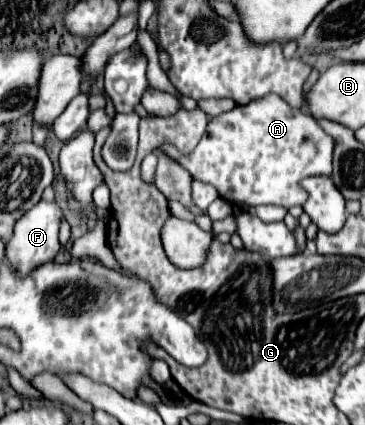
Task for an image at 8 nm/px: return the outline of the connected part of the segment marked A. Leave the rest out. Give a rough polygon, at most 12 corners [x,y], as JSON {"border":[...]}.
{"border":[[276,94],[174,156],[226,202],[306,202],[334,140]]}

